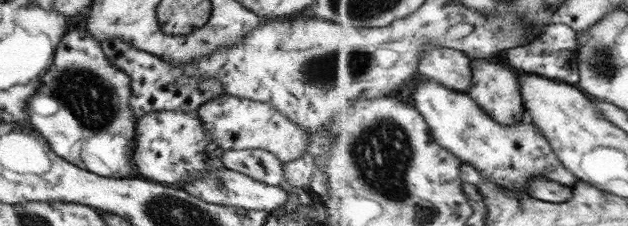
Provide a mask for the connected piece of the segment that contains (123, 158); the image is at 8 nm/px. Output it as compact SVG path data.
M70 29L59 39L57 48L53 53L51 65L48 70L39 76L41 79L40 87L29 97L26 103L26 113L28 114L28 120L33 130L36 130L41 137L45 139L45 142L49 145L49 148L63 160L70 162L73 166L78 166L81 170L87 170L93 174L99 176L107 176L107 178L129 178L129 176L135 176L135 167L132 163L132 140L135 136L135 121L136 118L132 115L128 100L130 97L129 77L119 71L119 69L113 66L113 63L107 61L106 55L101 50L100 43L97 42L86 30Z

